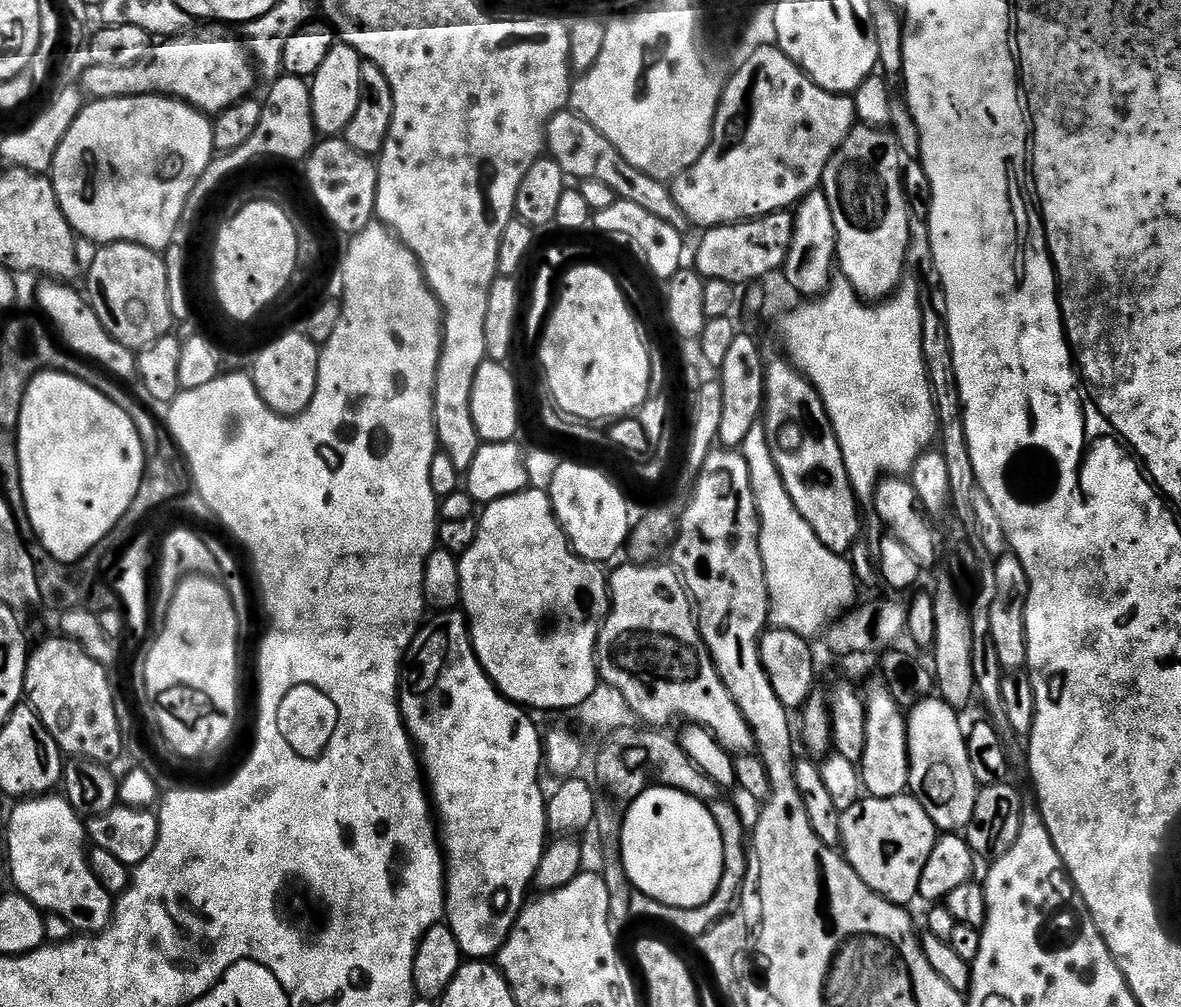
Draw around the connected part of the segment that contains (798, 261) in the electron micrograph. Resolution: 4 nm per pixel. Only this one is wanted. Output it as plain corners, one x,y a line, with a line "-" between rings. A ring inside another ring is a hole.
823,191
809,192
800,201
794,212
791,246
788,248
787,258
784,260
782,275
786,278
794,278
793,293
808,296
811,292
816,294
829,289
830,273
836,258
836,232
834,217
830,212
830,204
-
808,256
814,258
814,262
808,268

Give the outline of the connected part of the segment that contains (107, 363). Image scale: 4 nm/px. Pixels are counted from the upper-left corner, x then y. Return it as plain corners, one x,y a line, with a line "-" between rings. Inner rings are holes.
44,282
36,292
36,300
40,303
39,311
51,327
53,324
60,331
60,336
70,351
77,352
88,360
97,360
106,371
113,372
120,380
137,379
137,353
133,350
131,352
127,343
114,339
108,333
106,326
102,326
100,316
94,314
92,305
83,295
79,296
72,286
65,286
60,282

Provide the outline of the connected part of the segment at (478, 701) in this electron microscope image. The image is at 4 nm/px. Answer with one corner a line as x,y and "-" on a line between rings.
436,616
421,627
420,633
414,638
408,655
402,665
400,678
400,714
404,718
404,726
408,735
412,737
413,745
418,749
419,759
422,761
422,771
426,777
427,787
430,789
430,798
434,803
435,813
442,825
442,851
446,857
446,895
444,897
444,911
448,929
458,938
458,946
465,957
472,960
487,961
495,957
500,947
508,940
512,933
514,922
520,916
526,903
524,895
528,887
533,887
534,881
541,871
540,863
546,860
546,841
549,839
548,806
546,792
540,789
540,766
542,770
542,732
536,729
529,713
521,705
507,700
497,690
484,669
479,667
479,660
474,654
456,656
455,652
448,650
448,642
444,639
444,620

